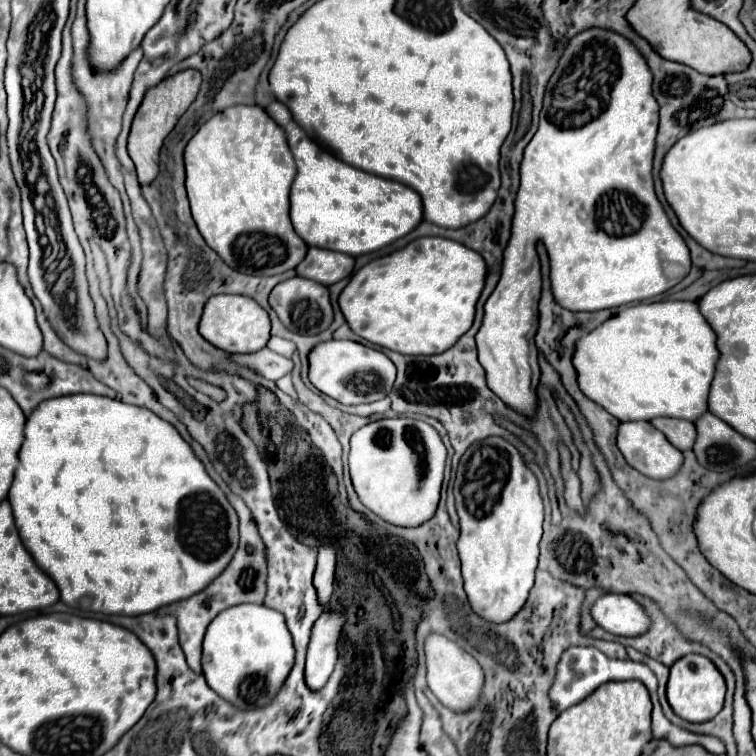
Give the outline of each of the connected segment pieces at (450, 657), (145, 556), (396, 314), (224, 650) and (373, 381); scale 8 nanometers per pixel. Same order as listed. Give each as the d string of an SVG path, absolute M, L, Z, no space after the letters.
M430 633L426 637L424 653L426 653L426 681L430 691L438 697L438 701L456 711L466 711L474 707L476 701L480 699L480 691L484 685L484 673L476 659L464 649L460 649L456 641L438 633Z
M64 395L42 401L28 417L24 427L24 443L18 453L18 475L14 475L8 501L14 511L16 529L20 533L20 539L28 553L34 557L36 565L48 573L48 577L56 583L60 591L60 599L68 605L80 607L80 601L88 597L88 609L96 613L108 613L108 615L142 615L152 613L164 605L182 601L192 597L194 593L202 591L214 577L226 569L232 555L238 547L238 517L236 511L230 507L224 493L218 489L218 485L208 477L204 465L196 459L190 445L178 435L176 429L172 429L170 423L156 417L152 411L116 403L118 399L100 397L100 395Z
M420 237L352 273L348 285L338 297L338 305L350 329L362 339L404 355L434 355L450 349L472 327L474 307L482 293L484 277L486 265L476 251L452 239Z
M234 605L208 625L202 651L206 683L240 709L268 705L294 665L294 645L284 615L266 605Z
M326 341L324 345L316 345L308 355L310 383L324 395L336 399L342 405L362 405L384 399L396 379L396 367L382 351L354 343L354 341Z

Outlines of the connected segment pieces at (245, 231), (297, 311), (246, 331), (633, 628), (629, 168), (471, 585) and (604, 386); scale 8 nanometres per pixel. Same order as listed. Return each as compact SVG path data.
M236 105L208 119L184 149L186 191L192 207L192 217L204 241L224 259L228 267L246 275L278 275L306 257L308 245L296 235L288 209L290 185L296 175L294 157L288 149L286 135L280 125L258 105Z
M298 275L278 283L270 291L268 303L276 311L278 319L284 323L284 327L294 333L300 333L300 335L316 335L332 323L332 305L330 305L328 289L316 281L310 281L310 279L304 279Z
M216 295L204 305L200 319L200 335L216 349L222 349L232 355L254 353L266 347L270 339L270 317L268 313L250 297L244 295Z
M606 593L594 601L590 613L596 625L612 635L636 637L650 627L646 611L630 595Z
M588 29L578 33L574 39L570 39L558 63L558 71L554 73L548 85L544 109L540 113L540 127L532 137L530 145L524 149L524 159L520 165L520 191L516 195L516 213L512 221L512 227L532 227L530 233L536 233L534 239L540 239L546 245L550 257L550 281L554 289L554 299L568 311L600 311L600 309L620 307L632 301L650 299L680 283L690 271L688 247L684 239L678 235L678 231L670 225L654 193L652 157L654 157L656 129L658 129L658 103L652 97L652 73L644 57L638 53L638 49L634 49L632 43L620 37L618 33L606 29Z
M488 437L470 445L462 455L454 481L454 497L460 515L458 553L470 607L490 623L510 621L520 613L534 585L544 519L538 481L508 441Z
M660 301L626 307L576 341L576 357L572 357L580 391L618 417L618 421L650 421L654 417L696 421L708 411L708 389L716 361L716 335L700 315L698 305L690 301Z

